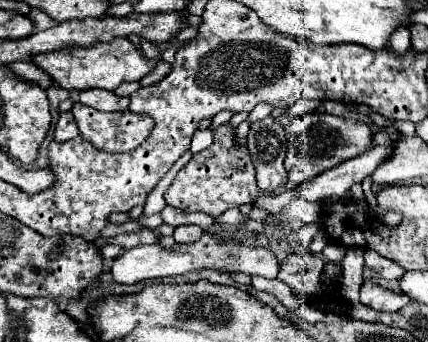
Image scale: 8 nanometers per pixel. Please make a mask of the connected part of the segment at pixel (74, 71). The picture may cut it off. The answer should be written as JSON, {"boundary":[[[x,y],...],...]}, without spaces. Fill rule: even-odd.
{"boundary":[[[116,37],[110,43],[92,45],[88,49],[60,49],[58,53],[44,53],[42,57],[34,57],[34,63],[68,91],[72,89],[82,91],[92,87],[114,91],[122,83],[140,81],[156,67],[156,59],[146,59],[140,47],[136,47],[128,37]]]}

